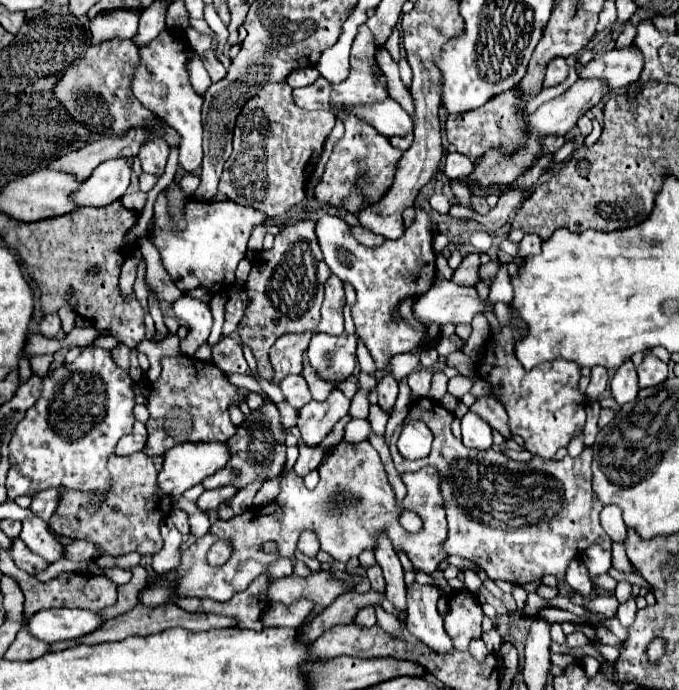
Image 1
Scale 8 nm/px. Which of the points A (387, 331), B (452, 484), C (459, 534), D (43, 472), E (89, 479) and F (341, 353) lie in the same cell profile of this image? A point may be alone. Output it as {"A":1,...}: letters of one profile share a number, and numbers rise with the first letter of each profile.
{"A":1,"B":2,"C":2,"D":3,"E":3,"F":4}

